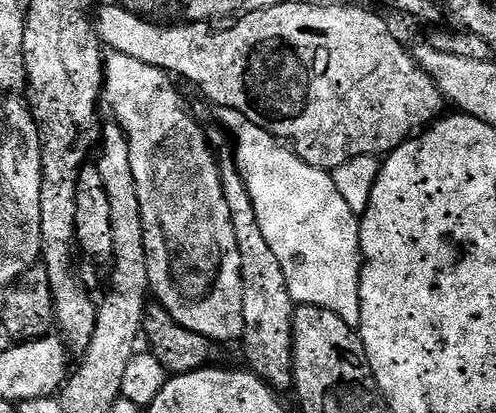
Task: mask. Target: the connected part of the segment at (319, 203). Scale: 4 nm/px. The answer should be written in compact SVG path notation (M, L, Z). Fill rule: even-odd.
M218 108L219 123L231 134L235 142L233 158L243 174L245 185L249 189L249 197L253 197L253 209L257 213L257 225L261 225L261 233L265 233L265 241L269 241L269 249L281 261L281 269L285 269L285 281L289 285L291 300L304 307L320 307L337 313L345 321L345 325L358 328L361 321L361 297L359 282L363 272L363 252L359 249L360 216L345 205L345 197L337 193L334 178L328 172L309 165L296 155L290 146L284 145L265 129L253 125L245 113L237 109Z

